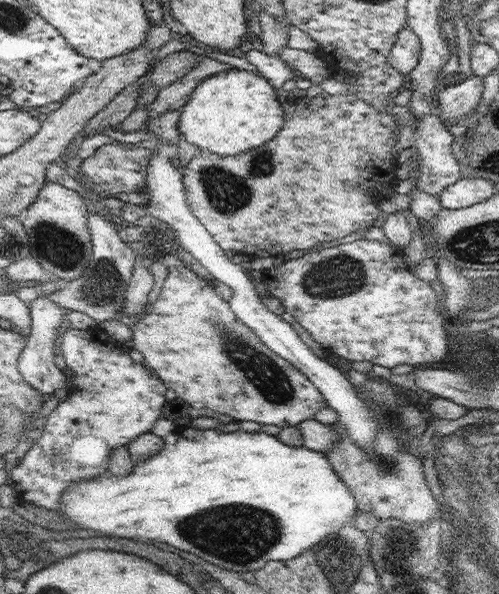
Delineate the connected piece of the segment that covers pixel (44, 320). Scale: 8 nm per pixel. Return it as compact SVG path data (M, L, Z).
M43 294L39 298L28 305L31 318L31 330L29 336L26 337L26 345L18 359L18 369L23 378L31 384L35 389L39 389L45 396L54 394L55 391L61 390L65 386L69 386L66 382L63 370L59 369L55 364L55 346L59 341L59 328L63 317L69 310L63 309L61 305L51 301L50 296Z

